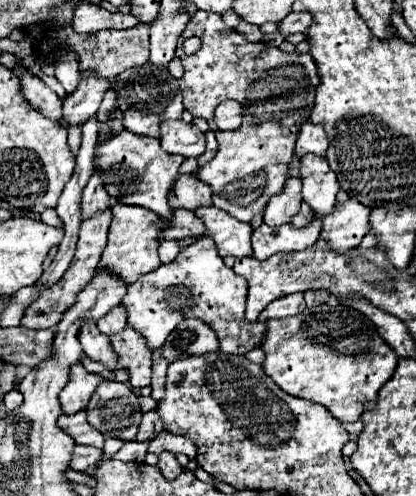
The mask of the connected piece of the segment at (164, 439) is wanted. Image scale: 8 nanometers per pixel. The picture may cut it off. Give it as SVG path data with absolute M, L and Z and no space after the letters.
M161 431L155 439L149 441L149 451L151 453L161 453L161 451L171 451L171 453L185 453L189 459L195 459L197 455L197 445L191 439L185 439L185 435L173 435L171 431Z

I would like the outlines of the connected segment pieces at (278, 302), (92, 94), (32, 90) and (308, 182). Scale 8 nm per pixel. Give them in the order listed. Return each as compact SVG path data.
M303 293L285 295L285 297L275 299L273 303L269 303L269 307L265 307L265 311L259 315L259 321L265 321L265 319L281 319L281 317L297 315L297 313L301 313L303 309L305 309Z
M95 75L81 77L75 93L67 95L63 101L63 123L65 127L81 127L85 119L95 117L103 93L109 89L109 79L99 79Z
M23 73L21 85L23 85L23 95L33 109L43 113L51 121L61 119L61 99L39 77L31 73Z
M305 155L301 159L303 179L303 201L313 209L315 215L329 215L337 203L339 181L333 175L329 163L317 155Z

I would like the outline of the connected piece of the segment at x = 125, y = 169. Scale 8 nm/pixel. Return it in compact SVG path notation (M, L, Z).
M123 131L121 135L97 147L93 163L97 169L101 169L105 187L111 197L117 197L121 203L127 205L141 205L145 209L151 209L165 219L173 219L173 209L169 207L169 189L173 187L179 175L183 157L165 153L161 149L159 139L141 137L141 135L133 135L131 131Z

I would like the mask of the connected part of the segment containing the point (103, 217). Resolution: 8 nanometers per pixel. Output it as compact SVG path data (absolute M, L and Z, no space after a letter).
M105 209L105 211L99 211L97 215L89 217L89 219L83 219L81 221L81 233L79 233L79 241L77 241L77 249L75 249L75 257L69 265L69 269L65 271L65 275L53 285L49 287L47 291L43 291L43 295L33 301L23 319L21 319L21 327L25 329L49 329L49 327L55 327L61 319L61 313L73 305L75 301L75 295L91 281L91 277L95 275L95 269L97 269L97 263L101 259L101 253L107 245L107 229L109 229L109 223L111 223L111 209Z

